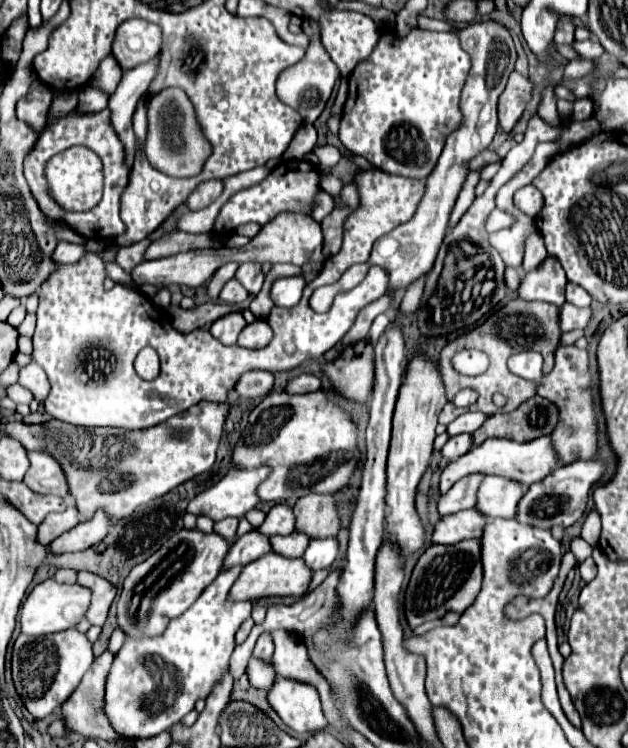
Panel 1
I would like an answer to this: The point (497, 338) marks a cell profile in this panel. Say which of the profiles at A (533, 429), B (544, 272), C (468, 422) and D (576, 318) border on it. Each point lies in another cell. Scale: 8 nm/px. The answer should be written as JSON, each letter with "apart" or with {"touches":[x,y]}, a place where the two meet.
{"A":{"touches":[514,409]},"B":{"touches":[537,300]},"C":{"touches":[477,411]},"D":{"touches":[558,320]}}

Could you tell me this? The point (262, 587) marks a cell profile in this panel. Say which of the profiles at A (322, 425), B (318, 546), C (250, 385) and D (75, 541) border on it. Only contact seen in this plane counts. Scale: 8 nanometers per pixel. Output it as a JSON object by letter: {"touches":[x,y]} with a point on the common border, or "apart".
{"A":"apart","B":{"touches":[306,565]},"C":"apart","D":"apart"}

